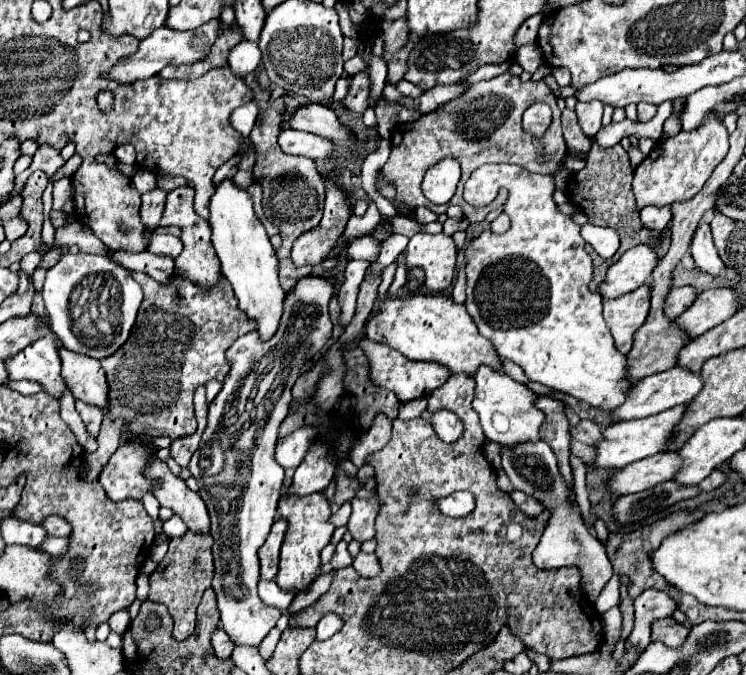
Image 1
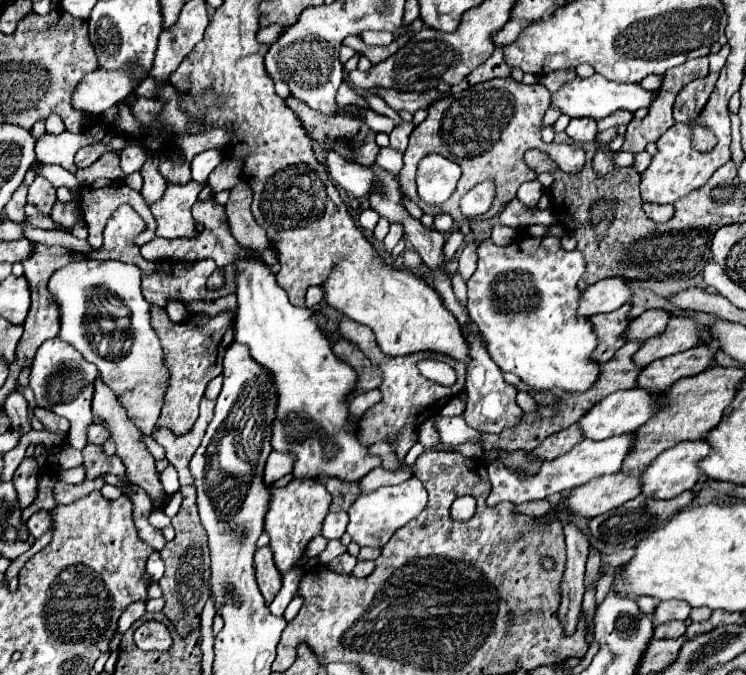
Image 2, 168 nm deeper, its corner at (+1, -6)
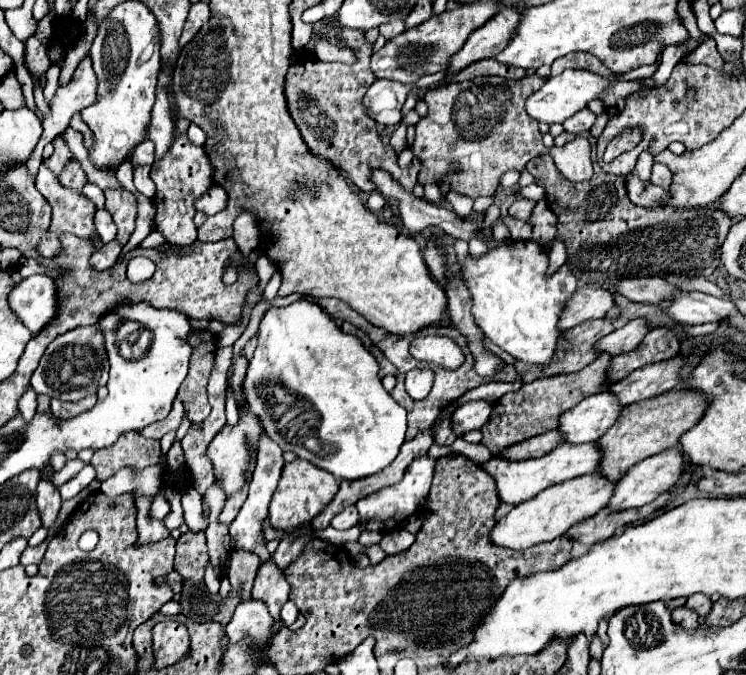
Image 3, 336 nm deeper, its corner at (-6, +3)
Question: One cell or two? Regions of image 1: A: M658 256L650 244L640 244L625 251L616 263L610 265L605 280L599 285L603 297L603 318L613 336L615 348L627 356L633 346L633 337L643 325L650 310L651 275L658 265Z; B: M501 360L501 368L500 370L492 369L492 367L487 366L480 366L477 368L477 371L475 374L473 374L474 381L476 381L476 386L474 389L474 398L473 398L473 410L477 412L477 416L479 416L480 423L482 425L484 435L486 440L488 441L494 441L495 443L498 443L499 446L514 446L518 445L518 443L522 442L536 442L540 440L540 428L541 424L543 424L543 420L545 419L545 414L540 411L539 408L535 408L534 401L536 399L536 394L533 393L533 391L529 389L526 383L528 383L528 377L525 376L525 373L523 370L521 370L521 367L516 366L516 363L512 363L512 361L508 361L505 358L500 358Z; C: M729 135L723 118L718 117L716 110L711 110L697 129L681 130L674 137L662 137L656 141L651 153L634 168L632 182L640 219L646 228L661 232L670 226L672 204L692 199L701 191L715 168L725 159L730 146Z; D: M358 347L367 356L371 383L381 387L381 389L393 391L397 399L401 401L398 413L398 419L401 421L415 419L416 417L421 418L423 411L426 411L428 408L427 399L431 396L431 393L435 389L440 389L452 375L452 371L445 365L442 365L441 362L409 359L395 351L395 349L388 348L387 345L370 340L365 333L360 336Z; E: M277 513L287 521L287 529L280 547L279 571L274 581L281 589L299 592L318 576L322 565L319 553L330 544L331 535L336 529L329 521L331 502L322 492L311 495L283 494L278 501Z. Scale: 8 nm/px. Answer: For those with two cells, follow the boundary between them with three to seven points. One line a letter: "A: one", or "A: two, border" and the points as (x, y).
A: two, border (648, 284), (643, 283), (615, 298), (603, 298)
B: two, border (500, 369), (514, 380), (524, 384)
C: two, border (671, 205), (649, 204), (640, 209)
D: two, border (426, 399), (422, 397), (401, 404)
E: one

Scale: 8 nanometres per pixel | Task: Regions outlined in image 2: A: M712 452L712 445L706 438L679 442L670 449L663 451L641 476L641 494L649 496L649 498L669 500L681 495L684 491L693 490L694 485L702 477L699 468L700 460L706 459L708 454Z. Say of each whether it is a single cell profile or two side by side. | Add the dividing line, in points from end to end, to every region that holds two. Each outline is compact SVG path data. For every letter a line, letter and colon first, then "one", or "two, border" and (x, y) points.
A: one

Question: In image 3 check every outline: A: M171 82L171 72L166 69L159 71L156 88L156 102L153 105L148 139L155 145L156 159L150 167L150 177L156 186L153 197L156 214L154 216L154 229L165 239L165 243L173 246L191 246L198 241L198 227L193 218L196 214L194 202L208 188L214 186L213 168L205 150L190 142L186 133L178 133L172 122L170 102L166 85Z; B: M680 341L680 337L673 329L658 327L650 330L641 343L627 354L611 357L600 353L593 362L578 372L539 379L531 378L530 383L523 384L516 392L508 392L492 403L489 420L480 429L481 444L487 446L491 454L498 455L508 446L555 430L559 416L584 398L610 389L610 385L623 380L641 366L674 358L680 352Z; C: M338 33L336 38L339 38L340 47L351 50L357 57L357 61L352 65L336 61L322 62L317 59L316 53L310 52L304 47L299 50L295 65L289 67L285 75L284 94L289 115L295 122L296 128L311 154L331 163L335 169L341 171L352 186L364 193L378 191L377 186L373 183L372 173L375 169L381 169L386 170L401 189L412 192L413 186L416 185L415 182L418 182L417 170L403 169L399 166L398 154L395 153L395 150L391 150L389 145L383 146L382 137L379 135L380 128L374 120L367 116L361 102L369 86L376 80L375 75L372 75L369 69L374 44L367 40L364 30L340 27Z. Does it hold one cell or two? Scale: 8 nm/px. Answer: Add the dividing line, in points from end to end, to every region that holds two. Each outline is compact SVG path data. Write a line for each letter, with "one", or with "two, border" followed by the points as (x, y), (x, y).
A: two, border (175, 130), (172, 133), (169, 148), (156, 159)
B: two, border (612, 357), (606, 370), (606, 382), (609, 385)
C: one

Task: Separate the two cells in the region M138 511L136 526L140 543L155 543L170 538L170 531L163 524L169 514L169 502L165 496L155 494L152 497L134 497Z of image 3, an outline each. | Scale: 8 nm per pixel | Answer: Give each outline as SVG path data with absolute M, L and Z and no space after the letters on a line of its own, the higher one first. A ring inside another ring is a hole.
M159 493L152 496L152 502L150 505L151 517L163 521L165 516L170 512L169 508L169 502L167 502L165 496L162 496Z
M134 497L136 509L138 511L136 526L140 543L155 543L170 538L170 531L163 521L154 519L150 515L150 505L152 497Z

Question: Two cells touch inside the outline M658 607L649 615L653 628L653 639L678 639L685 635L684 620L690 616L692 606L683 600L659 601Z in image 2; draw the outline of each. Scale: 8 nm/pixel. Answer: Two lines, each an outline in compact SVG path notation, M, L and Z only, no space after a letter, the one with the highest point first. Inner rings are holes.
M677 599L659 601L657 606L654 612L649 615L652 628L672 620L684 621L688 619L692 610L692 606L688 602Z
M672 620L671 622L662 623L653 628L653 639L669 640L678 639L685 635L687 627L684 621Z

